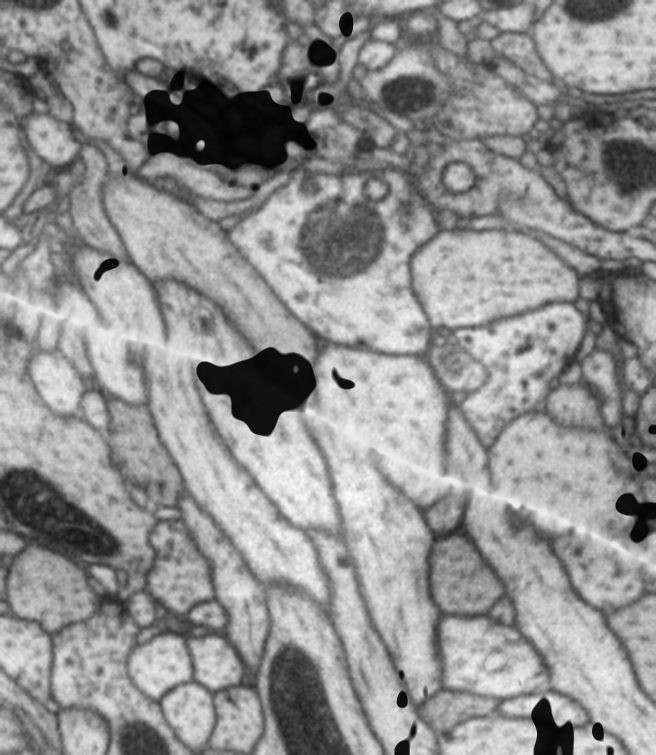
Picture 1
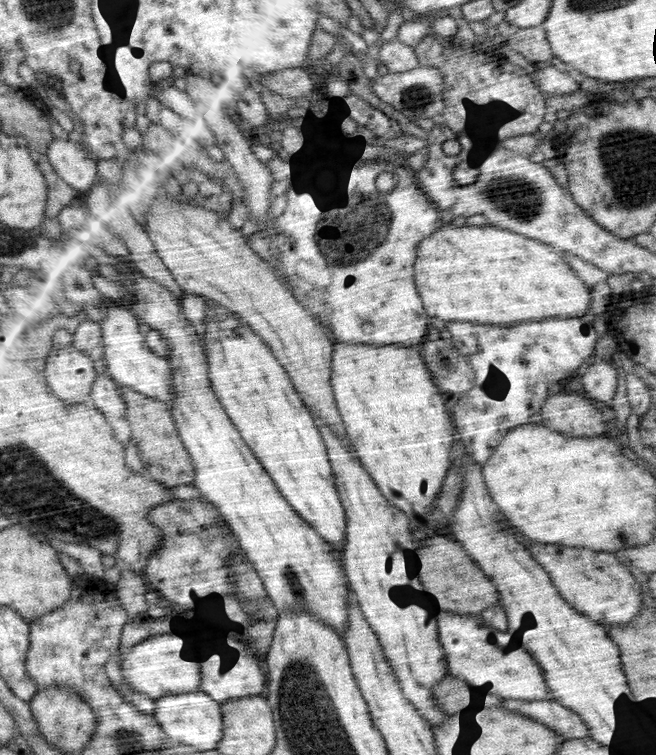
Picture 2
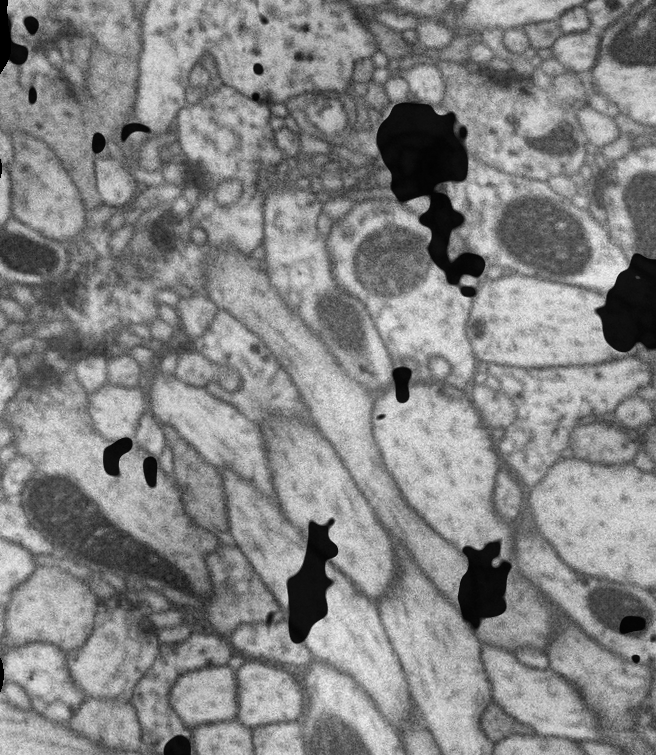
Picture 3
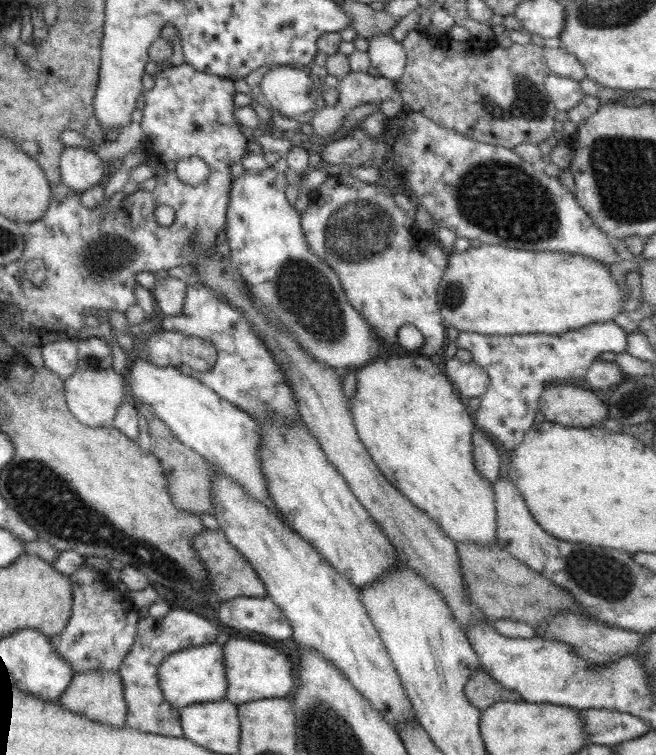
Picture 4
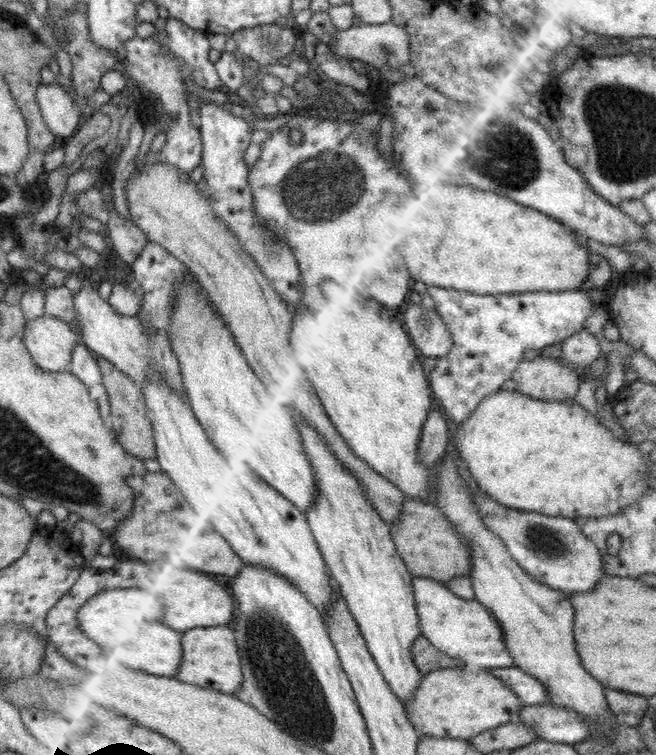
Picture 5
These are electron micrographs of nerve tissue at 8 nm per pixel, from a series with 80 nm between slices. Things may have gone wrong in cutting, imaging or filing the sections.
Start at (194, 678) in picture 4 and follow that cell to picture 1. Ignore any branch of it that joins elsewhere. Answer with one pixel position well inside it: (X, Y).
(163, 663)

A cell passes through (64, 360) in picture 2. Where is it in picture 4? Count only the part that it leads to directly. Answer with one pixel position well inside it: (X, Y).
(92, 396)

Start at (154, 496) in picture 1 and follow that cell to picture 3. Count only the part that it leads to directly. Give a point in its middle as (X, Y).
(198, 484)

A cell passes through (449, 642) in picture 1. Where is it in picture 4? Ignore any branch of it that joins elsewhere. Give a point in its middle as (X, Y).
(544, 672)

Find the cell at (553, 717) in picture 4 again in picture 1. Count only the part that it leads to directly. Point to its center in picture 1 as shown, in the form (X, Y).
(482, 750)

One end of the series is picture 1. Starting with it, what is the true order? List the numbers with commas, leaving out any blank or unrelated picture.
1, 2, 5, 3, 4

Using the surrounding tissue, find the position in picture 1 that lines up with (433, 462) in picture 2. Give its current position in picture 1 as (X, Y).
(440, 454)

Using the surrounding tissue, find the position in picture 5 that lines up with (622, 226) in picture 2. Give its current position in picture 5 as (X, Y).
(612, 194)

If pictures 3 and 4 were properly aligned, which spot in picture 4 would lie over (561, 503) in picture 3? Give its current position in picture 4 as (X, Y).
(535, 470)

